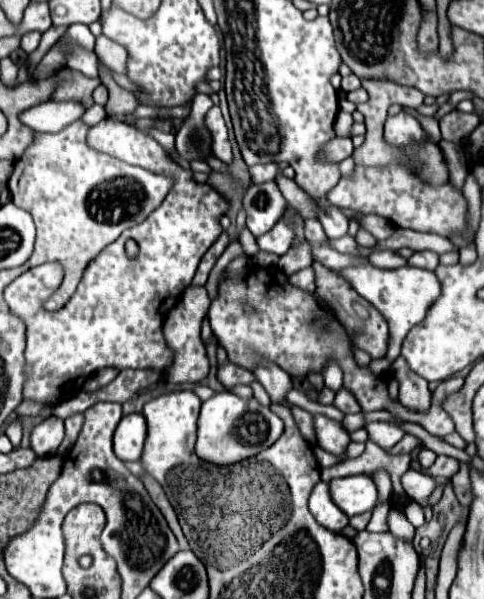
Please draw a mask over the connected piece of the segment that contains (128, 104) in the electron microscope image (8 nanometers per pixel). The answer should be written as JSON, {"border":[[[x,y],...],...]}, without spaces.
{"border":[[[98,61],[98,69],[100,69],[100,81],[102,81],[102,83],[108,87],[108,91],[110,91],[110,99],[108,99],[108,103],[106,103],[106,113],[116,113],[116,115],[134,113],[136,107],[140,105],[138,99],[136,99],[132,93],[124,91],[120,85],[116,85],[116,81],[114,81],[112,75],[110,75],[110,69],[108,69],[102,61]]]}

